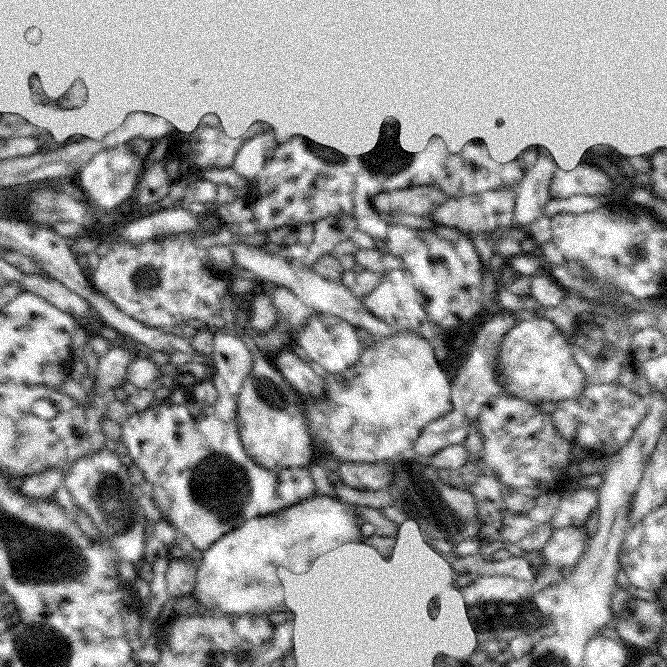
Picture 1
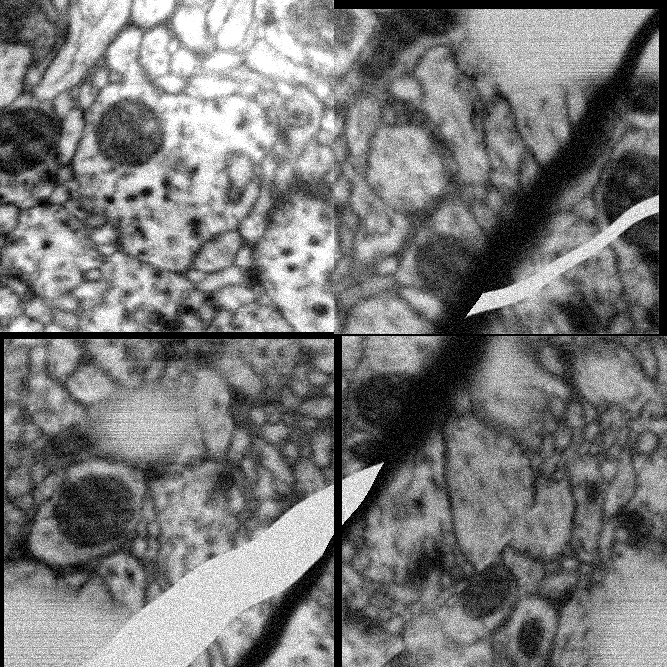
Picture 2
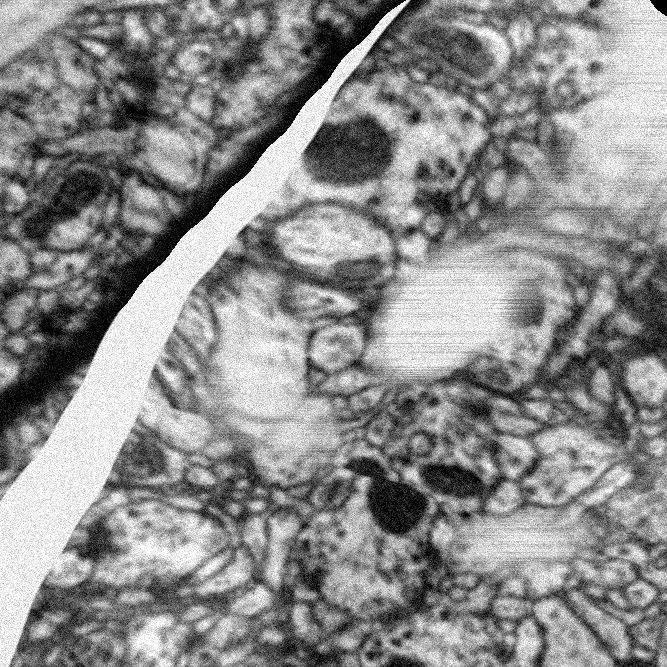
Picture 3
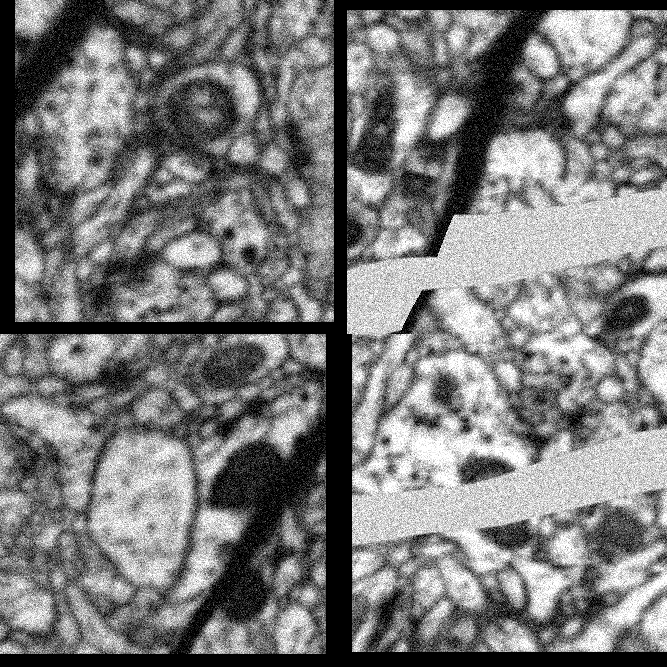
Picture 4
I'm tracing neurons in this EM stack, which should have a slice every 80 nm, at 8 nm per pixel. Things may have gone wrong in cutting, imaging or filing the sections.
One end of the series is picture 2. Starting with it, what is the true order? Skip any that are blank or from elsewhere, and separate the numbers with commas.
2, 4, 1, 3

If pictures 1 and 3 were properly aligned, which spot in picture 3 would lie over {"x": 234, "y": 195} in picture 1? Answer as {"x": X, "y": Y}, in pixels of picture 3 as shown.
{"x": 502, "y": 411}

